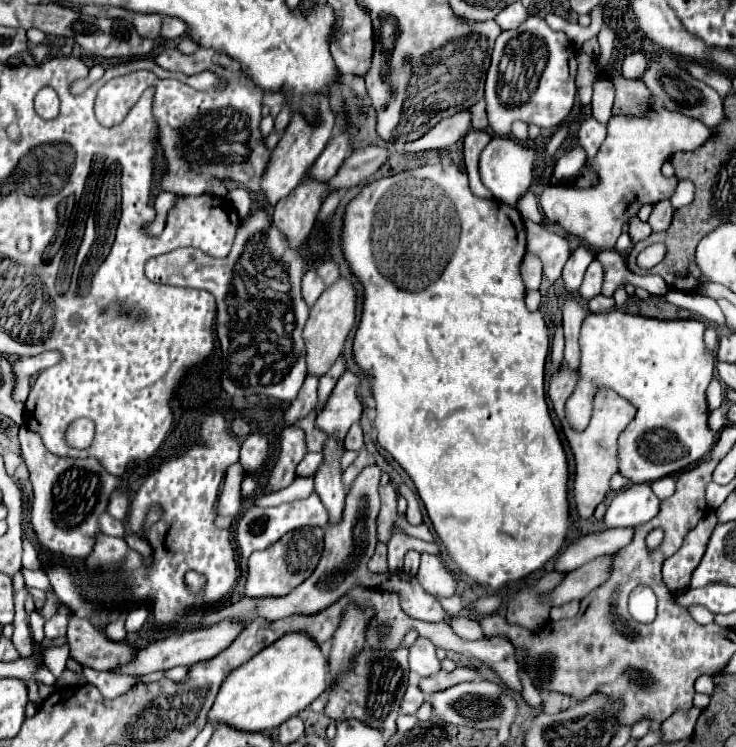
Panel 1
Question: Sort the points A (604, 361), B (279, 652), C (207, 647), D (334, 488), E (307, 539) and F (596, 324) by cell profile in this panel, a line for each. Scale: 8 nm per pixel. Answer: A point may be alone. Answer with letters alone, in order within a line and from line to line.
A F
B
C
D
E

